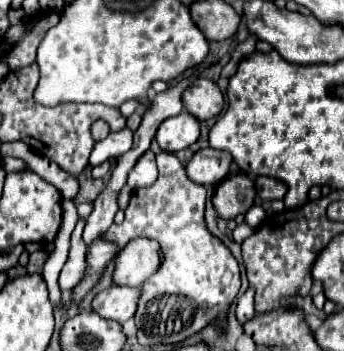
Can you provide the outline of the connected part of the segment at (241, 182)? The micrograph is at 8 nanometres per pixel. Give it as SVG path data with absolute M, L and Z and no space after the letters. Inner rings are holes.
M233 174L223 180L215 196L211 198L213 206L223 220L233 220L237 214L245 214L255 200L255 186L247 174Z

